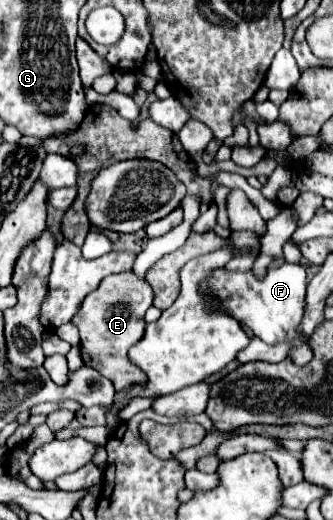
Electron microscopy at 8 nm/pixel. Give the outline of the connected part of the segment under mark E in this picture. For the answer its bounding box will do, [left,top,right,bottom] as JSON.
[72,270,154,390]

